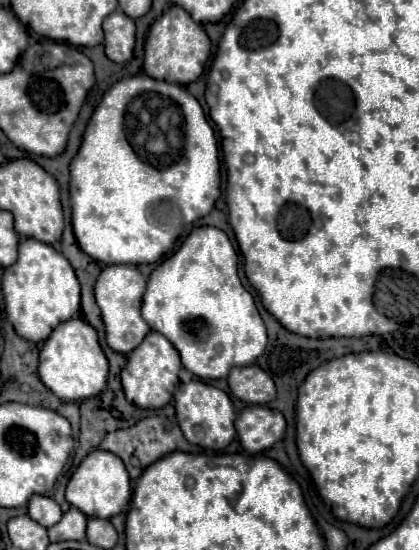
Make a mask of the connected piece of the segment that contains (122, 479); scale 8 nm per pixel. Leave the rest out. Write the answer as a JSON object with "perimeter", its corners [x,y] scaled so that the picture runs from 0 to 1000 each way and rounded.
{"perimeter":[[[239,815],[210,822],[210,829],[191,840],[191,847],[181,851],[181,858],[172,862],[158,884],[158,909],[215,942],[277,938],[310,913],[310,902],[315,902],[310,865],[296,855],[296,840],[286,840],[277,825],[258,825],[258,818],[239,818]]]}

